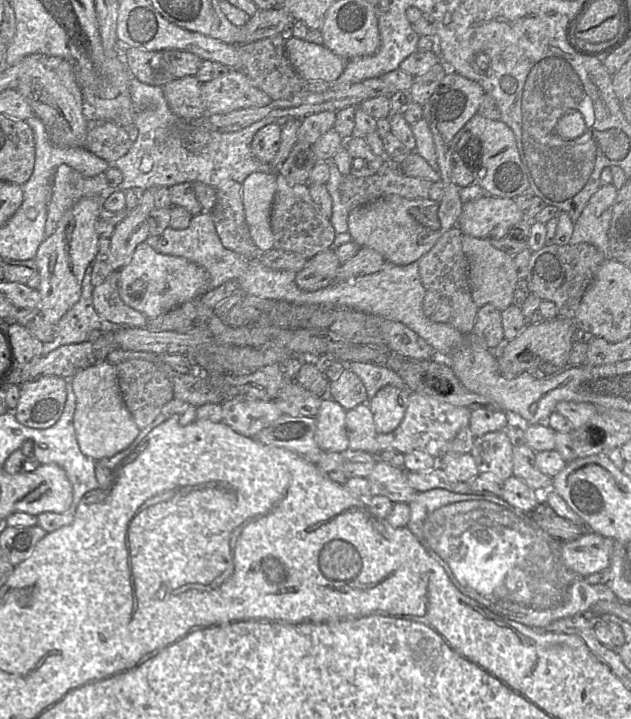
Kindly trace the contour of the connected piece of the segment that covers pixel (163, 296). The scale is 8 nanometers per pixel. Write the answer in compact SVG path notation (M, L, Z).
M147 243L139 244L131 261L118 275L118 292L122 301L147 319L154 319L176 306L201 297L208 291L209 275L206 270L184 258L155 251Z

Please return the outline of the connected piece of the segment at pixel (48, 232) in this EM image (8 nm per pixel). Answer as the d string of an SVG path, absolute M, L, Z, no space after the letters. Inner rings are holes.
M66 164L57 167L45 222L45 236L51 236L65 212L85 197L105 197L118 188L110 188L103 175L85 176Z

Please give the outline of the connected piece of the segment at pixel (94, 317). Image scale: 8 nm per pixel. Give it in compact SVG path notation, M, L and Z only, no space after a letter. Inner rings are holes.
M93 262L86 269L82 281L82 290L79 300L58 321L54 329L53 339L49 342L45 342L53 344L53 346L56 347L55 350L63 345L78 344L86 341L89 337L89 334L93 330L99 330L100 332L109 332L125 327L125 325L118 325L116 323L107 321L106 319L100 317L95 311L92 300L93 286L91 285L92 264Z

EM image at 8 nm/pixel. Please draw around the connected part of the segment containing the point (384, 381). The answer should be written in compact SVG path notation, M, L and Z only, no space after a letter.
M347 362L344 364L344 369L350 369L363 382L367 392L367 402L374 397L377 391L386 386L391 385L400 389L405 389L405 382L393 370L372 363L362 362Z

